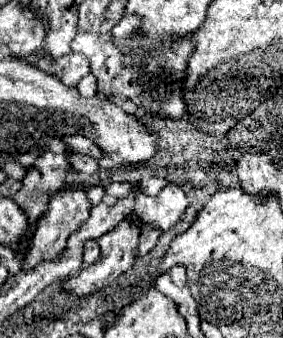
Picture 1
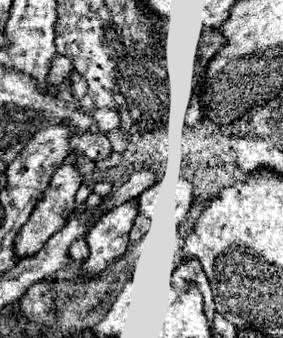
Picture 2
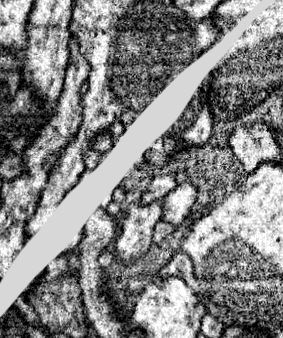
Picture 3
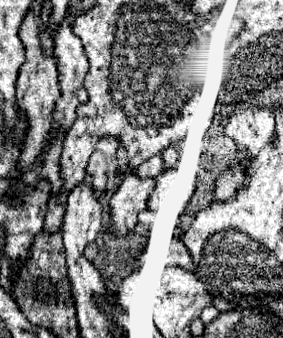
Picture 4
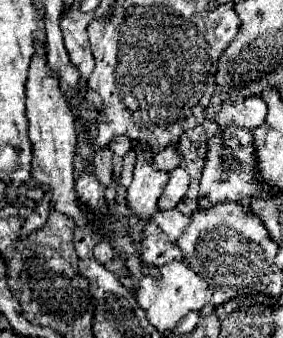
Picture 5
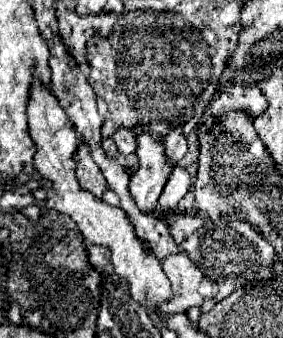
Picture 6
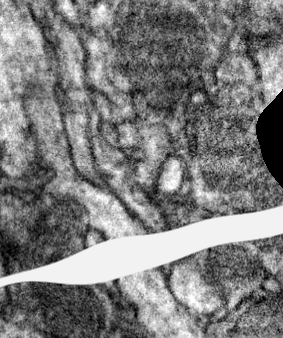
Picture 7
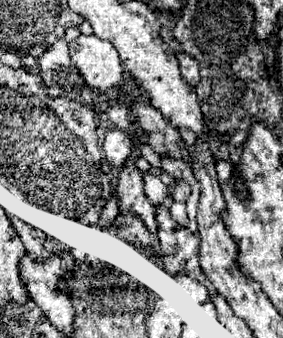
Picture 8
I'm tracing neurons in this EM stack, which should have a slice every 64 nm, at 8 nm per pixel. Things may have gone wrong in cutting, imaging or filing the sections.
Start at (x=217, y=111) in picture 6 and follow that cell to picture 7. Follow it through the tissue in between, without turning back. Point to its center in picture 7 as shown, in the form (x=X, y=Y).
(x=234, y=67)

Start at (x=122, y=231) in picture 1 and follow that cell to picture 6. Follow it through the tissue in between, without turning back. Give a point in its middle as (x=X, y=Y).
(x=154, y=170)

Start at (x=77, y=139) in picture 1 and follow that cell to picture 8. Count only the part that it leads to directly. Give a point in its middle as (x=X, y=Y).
(x=154, y=190)

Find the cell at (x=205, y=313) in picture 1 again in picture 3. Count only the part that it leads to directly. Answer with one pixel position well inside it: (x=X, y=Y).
(x=244, y=254)

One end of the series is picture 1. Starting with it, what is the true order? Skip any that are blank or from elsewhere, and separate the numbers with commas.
1, 2, 3, 4, 5, 6, 7, 8

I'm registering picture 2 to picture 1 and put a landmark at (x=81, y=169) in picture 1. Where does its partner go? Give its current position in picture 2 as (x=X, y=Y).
(x=70, y=168)

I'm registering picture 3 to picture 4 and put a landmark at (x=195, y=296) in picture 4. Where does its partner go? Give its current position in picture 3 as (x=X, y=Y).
(x=198, y=303)

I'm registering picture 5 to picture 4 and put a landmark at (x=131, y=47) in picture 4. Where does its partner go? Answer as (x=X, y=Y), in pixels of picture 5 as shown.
(x=139, y=48)

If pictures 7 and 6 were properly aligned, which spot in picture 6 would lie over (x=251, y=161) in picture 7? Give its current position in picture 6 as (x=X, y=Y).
(x=255, y=175)

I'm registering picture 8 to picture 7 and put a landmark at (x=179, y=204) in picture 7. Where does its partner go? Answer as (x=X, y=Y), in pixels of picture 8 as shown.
(x=104, y=117)

